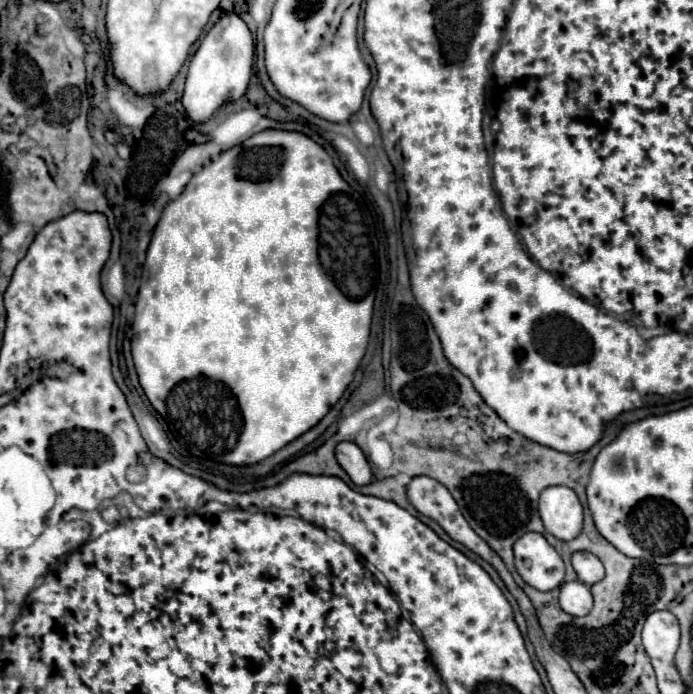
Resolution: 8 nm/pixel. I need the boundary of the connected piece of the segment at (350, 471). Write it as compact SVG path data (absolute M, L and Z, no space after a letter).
M340 442L336 448L336 458L356 486L366 486L374 480L370 462L354 442Z

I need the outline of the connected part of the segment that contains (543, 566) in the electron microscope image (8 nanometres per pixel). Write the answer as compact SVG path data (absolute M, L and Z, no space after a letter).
M542 534L520 536L514 544L514 556L518 574L532 588L552 590L564 582L564 562Z

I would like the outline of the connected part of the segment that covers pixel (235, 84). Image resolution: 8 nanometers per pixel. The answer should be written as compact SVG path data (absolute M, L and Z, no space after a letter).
M222 14L222 18L204 36L200 48L196 50L188 66L182 106L190 120L198 124L208 122L220 106L244 96L252 72L252 56L254 40L244 20L238 14Z

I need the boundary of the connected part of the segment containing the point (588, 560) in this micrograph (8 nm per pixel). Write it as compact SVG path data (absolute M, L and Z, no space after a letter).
M574 552L572 554L572 566L578 574L578 580L588 584L588 586L592 586L604 578L602 562L590 552Z

